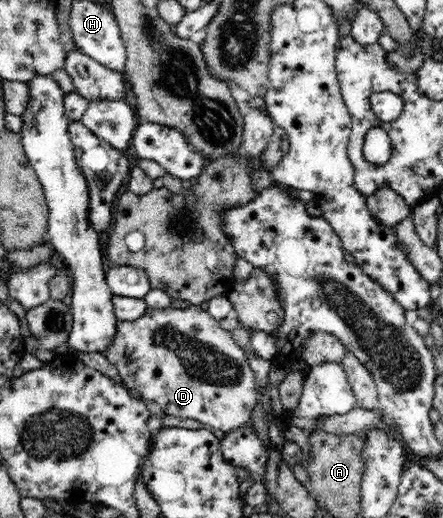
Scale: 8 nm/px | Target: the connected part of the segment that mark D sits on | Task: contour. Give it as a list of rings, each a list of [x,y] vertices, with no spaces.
[[[193,305],[183,309],[171,307],[167,307],[167,309],[148,308],[148,310],[145,311],[145,315],[142,315],[139,319],[133,320],[132,322],[122,322],[118,320],[116,326],[117,331],[115,338],[112,339],[112,343],[108,347],[108,353],[104,356],[109,360],[110,364],[113,364],[113,366],[117,368],[123,386],[128,389],[137,389],[144,401],[155,401],[155,403],[158,403],[159,407],[161,407],[167,416],[181,417],[181,419],[196,419],[204,423],[206,427],[221,429],[224,433],[249,426],[252,427],[252,409],[255,407],[255,404],[259,402],[258,390],[255,383],[255,372],[251,370],[251,366],[249,366],[247,362],[245,351],[233,340],[231,331],[223,329],[220,321],[211,317],[211,314],[209,314],[207,310],[202,310],[200,306]]]

